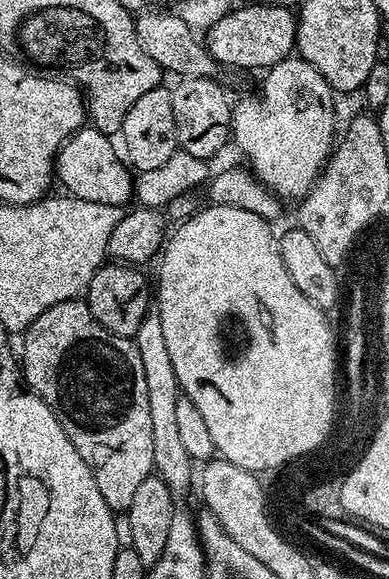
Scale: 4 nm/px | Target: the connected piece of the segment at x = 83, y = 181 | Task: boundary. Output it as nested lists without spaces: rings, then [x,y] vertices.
[[[84,125],[63,144],[55,157],[55,175],[67,186],[66,194],[76,199],[123,205],[133,195],[133,175],[128,164],[115,152],[108,136],[93,125]]]

